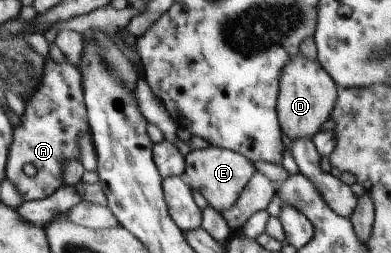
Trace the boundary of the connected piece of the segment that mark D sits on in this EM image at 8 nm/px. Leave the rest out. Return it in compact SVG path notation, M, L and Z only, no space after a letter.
M300 52L291 56L283 66L278 84L278 117L283 134L293 142L297 138L315 136L323 122L329 118L337 96L337 88L331 77L316 60L307 60Z

